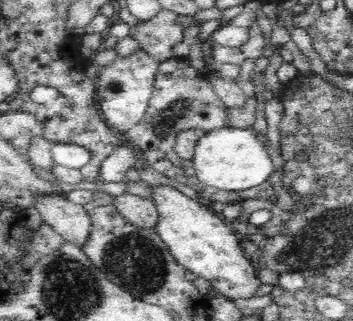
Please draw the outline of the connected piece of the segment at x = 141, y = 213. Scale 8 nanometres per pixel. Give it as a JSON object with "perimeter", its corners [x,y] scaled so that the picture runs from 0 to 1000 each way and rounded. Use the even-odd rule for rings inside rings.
{"perimeter":[[[354,598],[343,607],[329,607],[317,629],[326,651],[365,695],[385,701],[399,717],[428,717],[448,685],[448,664],[436,651],[433,629],[405,614]]]}

